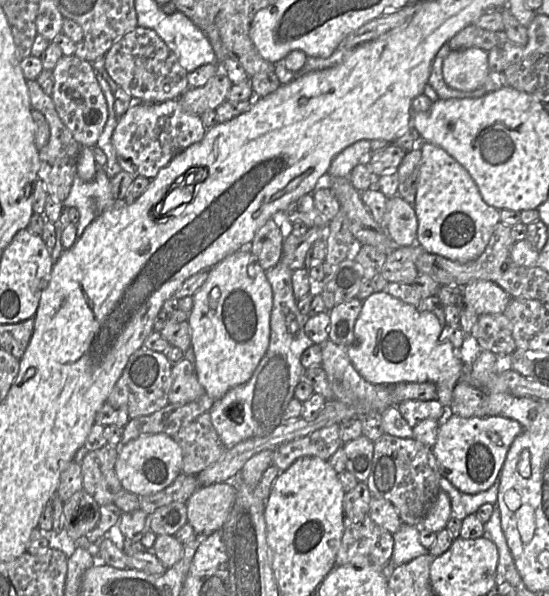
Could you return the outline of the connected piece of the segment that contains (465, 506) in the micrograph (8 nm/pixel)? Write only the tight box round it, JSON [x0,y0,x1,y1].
[440,478,498,520]

